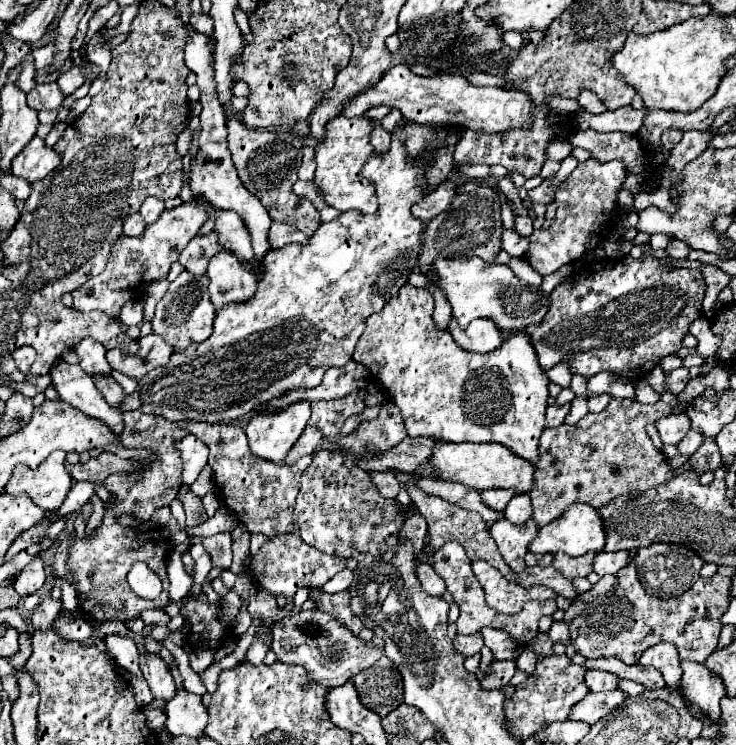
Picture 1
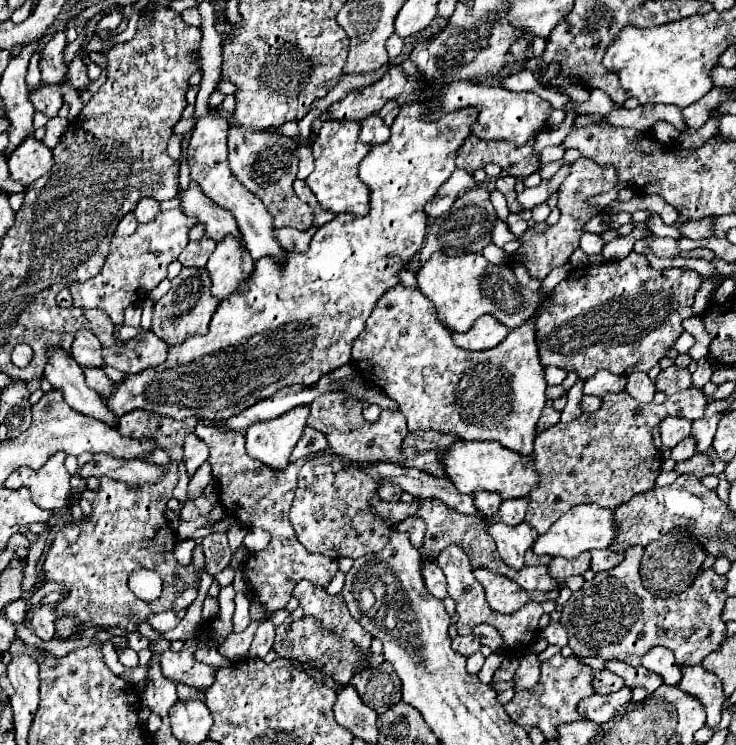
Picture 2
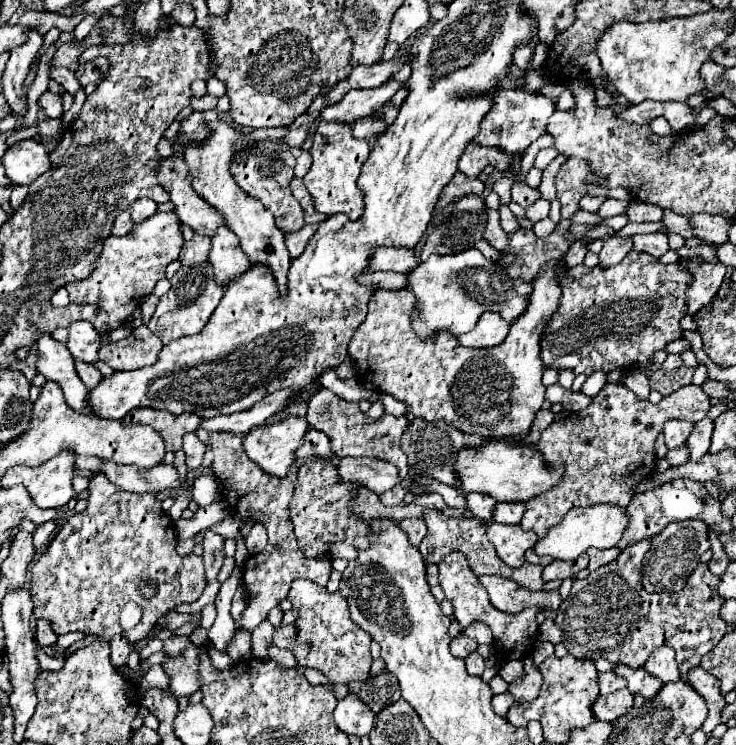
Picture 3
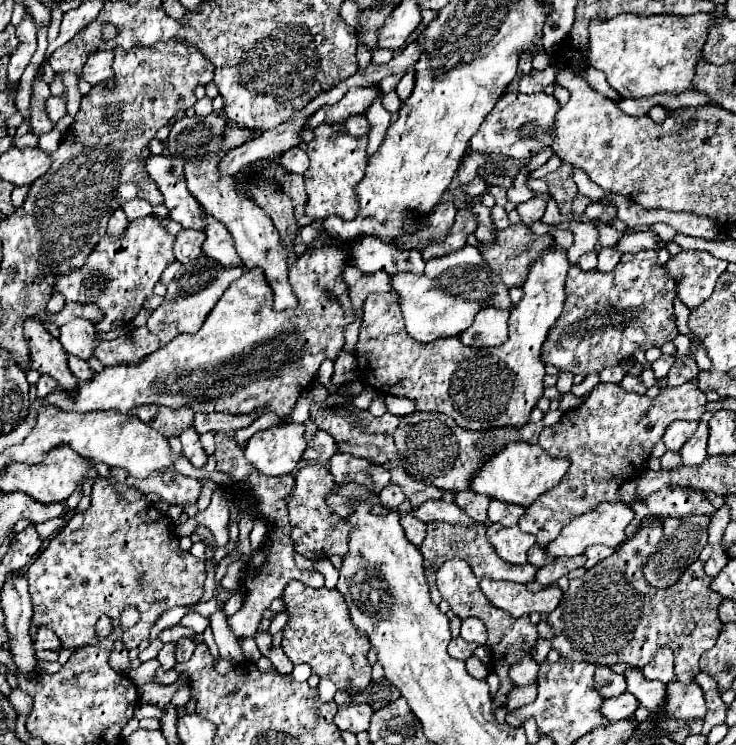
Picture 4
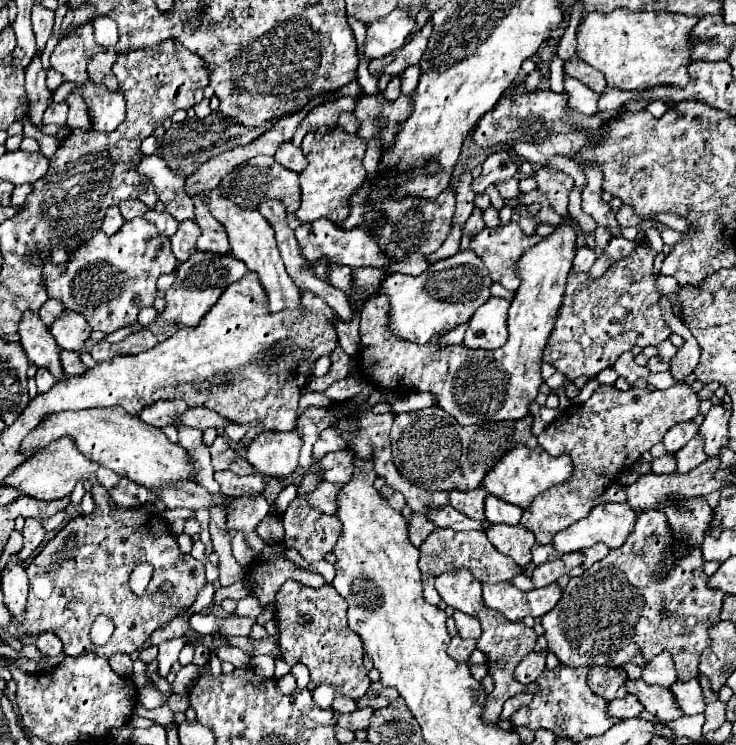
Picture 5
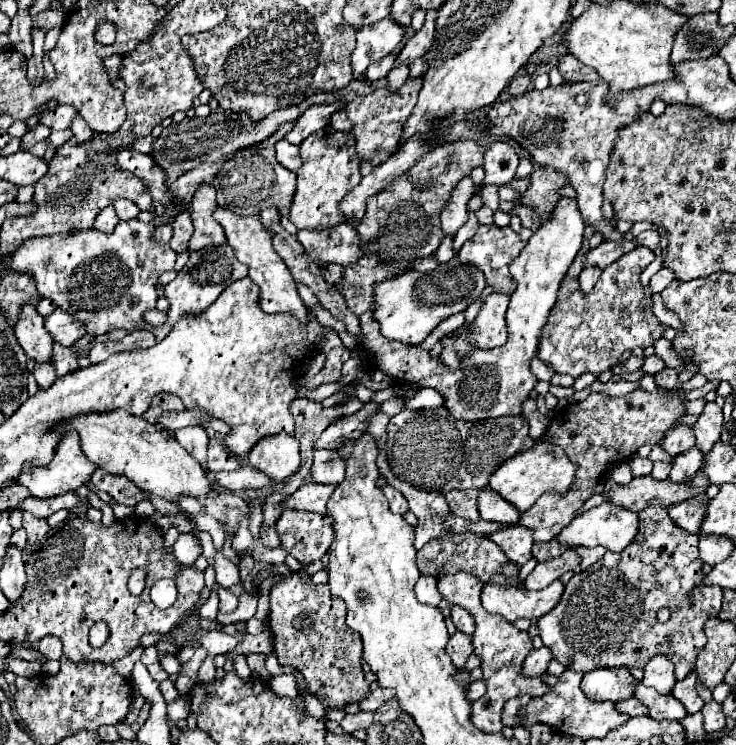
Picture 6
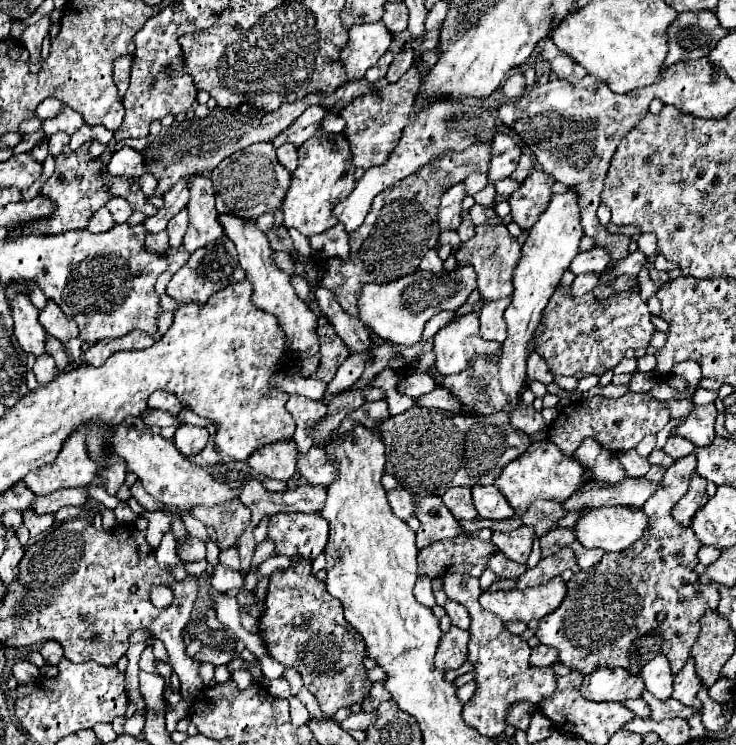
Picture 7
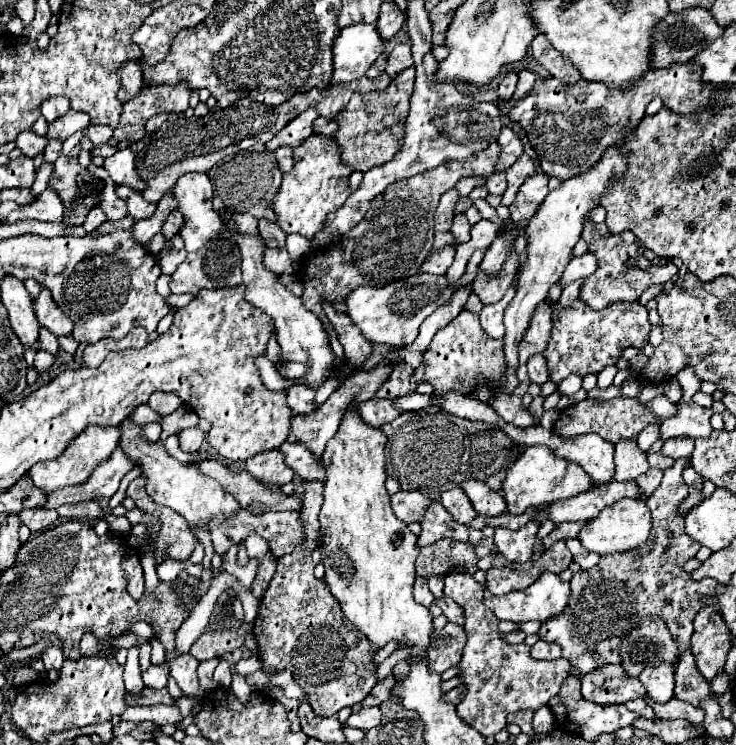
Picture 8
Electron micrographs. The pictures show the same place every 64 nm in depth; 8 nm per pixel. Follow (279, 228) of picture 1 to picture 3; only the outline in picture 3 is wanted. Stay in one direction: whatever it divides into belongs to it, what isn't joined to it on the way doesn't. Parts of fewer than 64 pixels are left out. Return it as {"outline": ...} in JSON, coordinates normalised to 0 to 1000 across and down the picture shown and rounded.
{"outline":[[[413,303],[405,311],[389,311],[386,314],[386,325],[389,325],[389,333],[391,333],[391,338],[394,338],[397,346],[402,346],[402,344],[410,341],[410,336],[418,328],[418,322],[427,317],[427,309],[429,309],[429,303]]]}

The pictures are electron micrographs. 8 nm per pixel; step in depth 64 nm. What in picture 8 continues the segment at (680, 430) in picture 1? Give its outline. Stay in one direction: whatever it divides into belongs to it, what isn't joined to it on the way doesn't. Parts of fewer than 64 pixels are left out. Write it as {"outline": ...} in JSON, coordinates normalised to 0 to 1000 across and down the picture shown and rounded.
{"outline":[[[910,588],[899,599],[899,609],[910,612],[916,617],[938,612],[940,604],[943,604],[943,591],[938,591],[938,588]]]}

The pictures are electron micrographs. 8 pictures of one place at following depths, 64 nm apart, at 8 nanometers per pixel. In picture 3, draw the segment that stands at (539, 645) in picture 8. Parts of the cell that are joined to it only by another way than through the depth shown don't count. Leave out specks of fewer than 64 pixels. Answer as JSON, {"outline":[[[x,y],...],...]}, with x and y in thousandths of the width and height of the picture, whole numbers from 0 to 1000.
{"outline":[[[693,886],[693,889],[688,889],[688,891],[677,899],[677,907],[685,910],[690,918],[698,915],[701,910],[709,910],[709,907],[712,907],[712,891],[709,891],[709,886]]]}

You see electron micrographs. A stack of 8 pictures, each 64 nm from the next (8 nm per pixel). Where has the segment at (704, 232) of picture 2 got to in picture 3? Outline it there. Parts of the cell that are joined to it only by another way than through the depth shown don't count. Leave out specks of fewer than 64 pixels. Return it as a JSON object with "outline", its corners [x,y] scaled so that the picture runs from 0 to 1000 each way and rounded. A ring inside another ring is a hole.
{"outline":[[[825,266],[813,282],[813,287],[821,293],[829,293],[837,289],[846,287],[855,271],[848,268],[838,268],[834,266]],[[902,282],[902,293],[899,298],[905,301],[905,306],[916,314],[927,314],[929,319],[946,319],[943,314],[943,306],[938,303],[938,293],[935,290],[924,290],[918,285],[910,285],[910,282]]]}

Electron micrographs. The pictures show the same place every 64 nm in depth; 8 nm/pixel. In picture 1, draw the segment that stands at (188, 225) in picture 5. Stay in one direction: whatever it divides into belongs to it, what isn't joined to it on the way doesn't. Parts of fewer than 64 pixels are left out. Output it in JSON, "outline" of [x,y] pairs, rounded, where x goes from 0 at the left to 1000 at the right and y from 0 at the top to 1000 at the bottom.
{"outline":[[[285,311],[285,314],[277,314],[277,317],[264,317],[255,325],[255,330],[245,338],[242,352],[255,365],[261,365],[264,370],[277,370],[285,346],[291,341],[296,341],[299,336],[302,336],[302,330],[296,328],[296,314],[293,311]]]}

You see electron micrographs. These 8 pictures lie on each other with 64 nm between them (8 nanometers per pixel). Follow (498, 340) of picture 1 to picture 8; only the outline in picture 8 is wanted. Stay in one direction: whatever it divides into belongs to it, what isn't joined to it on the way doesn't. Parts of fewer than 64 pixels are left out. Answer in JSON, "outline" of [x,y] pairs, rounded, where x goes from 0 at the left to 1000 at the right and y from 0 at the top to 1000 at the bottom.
{"outline":[[[698,384],[688,392],[688,397],[674,405],[674,408],[663,408],[655,413],[652,419],[652,435],[655,435],[655,443],[666,451],[666,454],[685,454],[685,432],[682,432],[682,421],[690,411],[690,405],[698,400]]]}

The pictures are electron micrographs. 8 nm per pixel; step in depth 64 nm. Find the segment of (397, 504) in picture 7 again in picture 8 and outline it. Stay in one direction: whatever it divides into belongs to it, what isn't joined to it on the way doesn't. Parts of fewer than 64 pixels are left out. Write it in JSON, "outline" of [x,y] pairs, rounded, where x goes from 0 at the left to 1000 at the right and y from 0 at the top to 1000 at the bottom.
{"outline":[[[541,658],[538,663],[530,666],[533,674],[533,685],[538,690],[541,698],[557,703],[557,701],[571,701],[579,679],[587,674],[582,666],[576,666],[573,660],[552,660],[552,658]]]}

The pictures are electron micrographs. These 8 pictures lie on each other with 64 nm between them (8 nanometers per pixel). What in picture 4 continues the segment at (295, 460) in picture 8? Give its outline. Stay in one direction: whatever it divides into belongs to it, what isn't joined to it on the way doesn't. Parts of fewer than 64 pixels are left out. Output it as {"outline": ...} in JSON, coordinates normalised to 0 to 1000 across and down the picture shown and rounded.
{"outline":[[[457,607],[448,615],[448,634],[459,650],[485,648],[514,663],[530,650],[530,634],[519,626],[477,609]]]}

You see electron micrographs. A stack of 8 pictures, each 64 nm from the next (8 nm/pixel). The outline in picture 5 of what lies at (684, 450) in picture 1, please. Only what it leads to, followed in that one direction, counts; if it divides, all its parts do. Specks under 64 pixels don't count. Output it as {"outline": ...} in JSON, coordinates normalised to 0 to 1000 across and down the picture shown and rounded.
{"outline":[[[902,609],[897,615],[891,615],[886,620],[886,634],[889,636],[910,636],[918,631],[918,617],[916,617],[916,609]]]}

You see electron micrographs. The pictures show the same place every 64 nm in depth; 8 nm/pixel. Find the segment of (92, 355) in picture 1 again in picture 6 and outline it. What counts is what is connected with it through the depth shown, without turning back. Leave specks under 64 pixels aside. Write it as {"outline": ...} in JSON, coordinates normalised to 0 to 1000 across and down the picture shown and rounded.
{"outline":[[[82,413],[73,416],[73,421],[68,421],[65,427],[60,427],[60,435],[63,443],[71,448],[73,459],[84,464],[101,464],[117,448],[117,438],[111,438],[111,432],[106,432],[103,424],[95,424]]]}

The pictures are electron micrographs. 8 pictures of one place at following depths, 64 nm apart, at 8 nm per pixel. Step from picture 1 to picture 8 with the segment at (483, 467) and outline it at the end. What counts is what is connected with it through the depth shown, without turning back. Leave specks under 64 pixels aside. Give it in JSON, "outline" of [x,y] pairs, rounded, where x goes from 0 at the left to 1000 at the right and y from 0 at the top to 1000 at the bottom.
{"outline":[[[742,599],[715,601],[712,609],[707,609],[688,634],[690,636],[682,647],[682,660],[690,674],[690,685],[696,690],[709,690],[709,687],[715,687],[715,682],[734,679],[734,677],[750,677],[753,671],[766,671],[766,668],[783,666],[804,652],[802,639],[791,631],[788,623],[753,612],[753,607]]]}

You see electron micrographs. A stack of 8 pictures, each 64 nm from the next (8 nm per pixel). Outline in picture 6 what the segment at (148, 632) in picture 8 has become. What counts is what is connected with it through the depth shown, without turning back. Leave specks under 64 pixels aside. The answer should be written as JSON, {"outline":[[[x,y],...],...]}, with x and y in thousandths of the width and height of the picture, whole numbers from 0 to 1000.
{"outline":[[[216,875],[215,883],[217,893],[228,906],[240,905],[245,901],[246,893],[236,881]]]}

